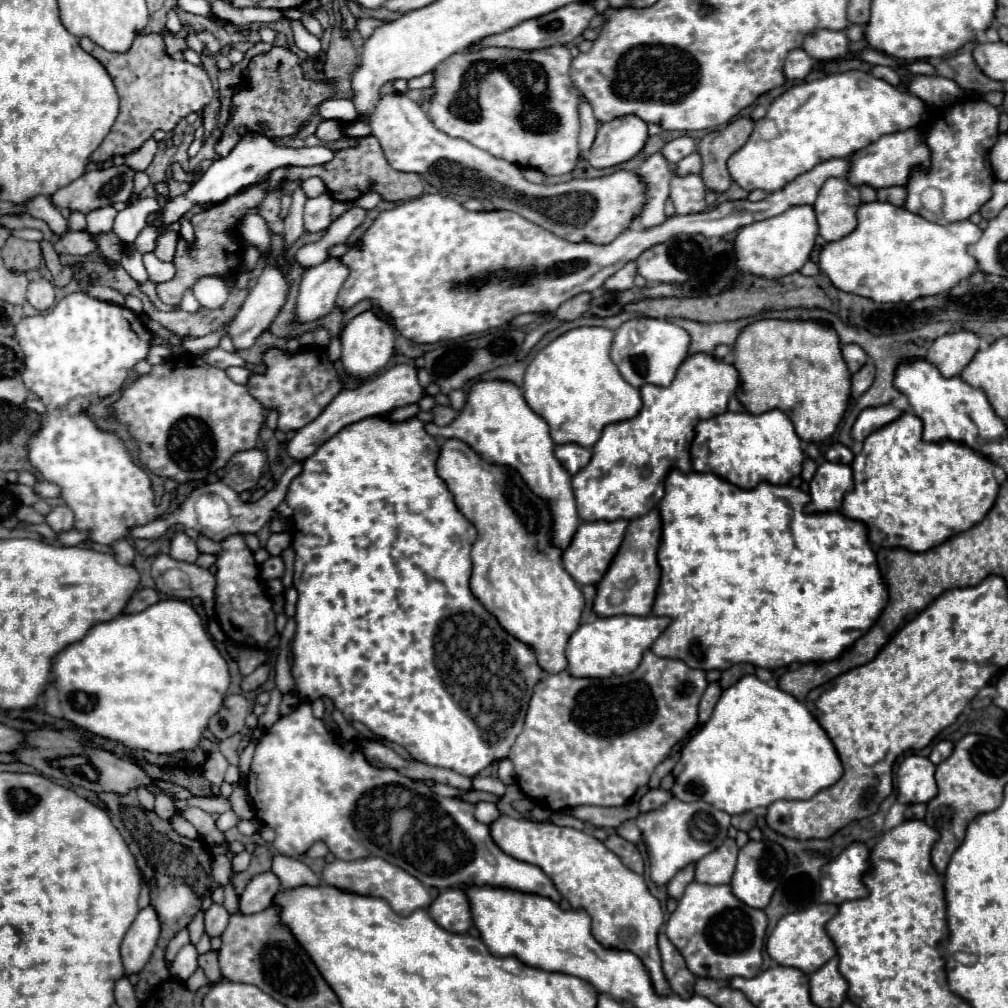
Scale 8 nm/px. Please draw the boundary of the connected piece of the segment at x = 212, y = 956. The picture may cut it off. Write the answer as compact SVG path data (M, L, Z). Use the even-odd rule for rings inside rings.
M208 950L206 954L200 954L198 956L198 966L206 972L210 984L214 984L214 982L218 982L222 978L220 968L218 968L218 954L214 950Z

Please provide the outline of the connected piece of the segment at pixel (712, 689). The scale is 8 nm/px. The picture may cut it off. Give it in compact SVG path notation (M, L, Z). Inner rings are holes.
M712 682L712 684L706 688L706 692L704 692L702 700L700 700L700 724L704 724L704 722L710 718L710 714L712 714L712 710L714 710L716 702L718 702L718 698L720 698L720 694L722 694L722 690L720 690L718 682Z

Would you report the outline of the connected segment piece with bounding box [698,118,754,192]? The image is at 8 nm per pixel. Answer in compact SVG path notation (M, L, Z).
M738 118L730 122L726 128L706 134L698 142L698 154L702 156L700 176L704 186L712 192L726 192L730 188L730 172L726 168L728 158L744 146L748 136L752 134L754 120Z

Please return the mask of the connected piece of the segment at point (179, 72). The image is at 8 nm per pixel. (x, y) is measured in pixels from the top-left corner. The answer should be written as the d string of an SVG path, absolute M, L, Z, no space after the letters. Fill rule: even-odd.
M140 34L134 40L132 48L124 54L108 52L102 46L94 44L90 38L82 38L80 44L88 54L92 54L98 62L104 64L120 96L120 114L110 134L104 138L98 150L92 152L90 162L104 162L112 156L134 154L148 138L152 138L156 130L174 130L180 118L188 116L190 112L202 110L214 96L212 83L206 71L191 63L188 68L188 62L172 60L166 54L162 34Z

